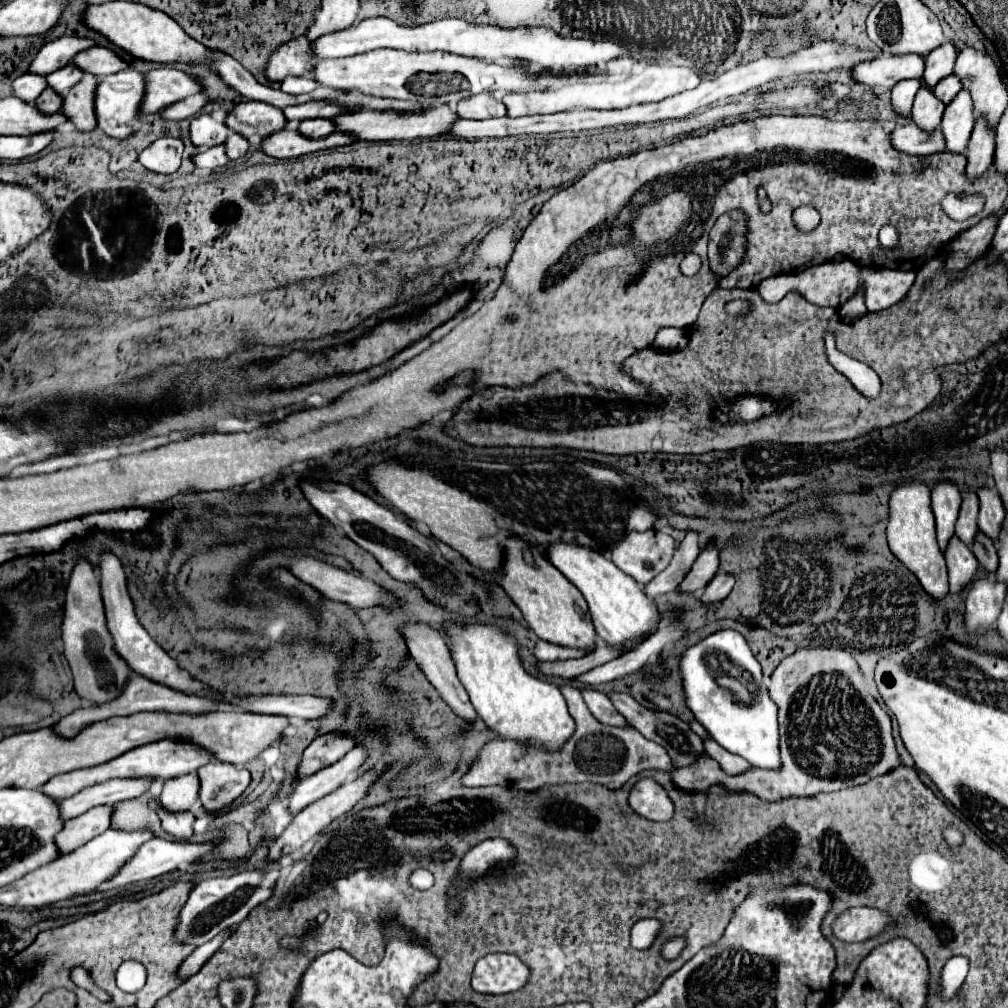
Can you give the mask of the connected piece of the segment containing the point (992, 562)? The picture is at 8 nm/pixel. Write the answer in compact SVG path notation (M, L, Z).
M978 533L976 535L976 543L972 545L972 551L980 563L980 567L994 575L996 573L996 567L998 567L998 553L996 553L996 545L992 543L992 539L988 539L986 535Z

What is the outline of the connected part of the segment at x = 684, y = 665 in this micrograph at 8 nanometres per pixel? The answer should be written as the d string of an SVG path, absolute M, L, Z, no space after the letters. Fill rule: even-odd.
M718 631L696 643L682 655L680 669L688 707L718 745L744 757L752 767L782 767L776 719L778 707L768 695L760 663L738 631Z

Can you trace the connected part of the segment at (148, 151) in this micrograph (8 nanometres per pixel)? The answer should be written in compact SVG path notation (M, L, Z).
M162 137L156 139L152 145L148 145L138 161L154 171L154 173L162 173L162 175L172 175L180 169L182 163L182 151L184 151L184 143L180 139L174 137Z

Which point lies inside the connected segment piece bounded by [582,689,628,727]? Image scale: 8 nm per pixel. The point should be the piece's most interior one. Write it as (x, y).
(600, 706)

